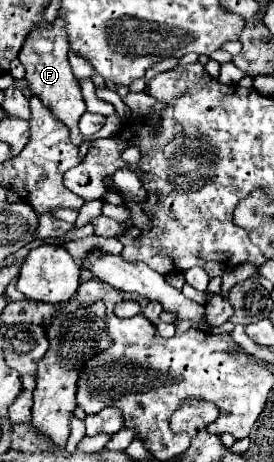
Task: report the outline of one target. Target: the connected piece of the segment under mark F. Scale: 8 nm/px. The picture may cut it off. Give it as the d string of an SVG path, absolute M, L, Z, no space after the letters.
M55 19L51 27L37 27L31 31L31 35L27 37L21 53L19 53L19 61L25 65L27 75L25 81L31 89L31 93L35 97L39 97L43 101L43 105L61 121L69 127L71 131L71 141L79 147L83 143L83 135L79 133L79 117L85 113L85 101L81 95L81 87L75 79L75 75L71 73L71 65L67 61L67 51L69 51L69 43L65 39L65 27L63 27L63 19Z

